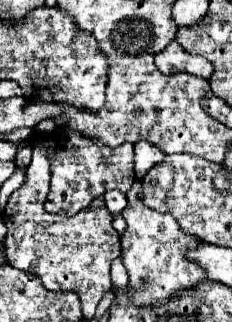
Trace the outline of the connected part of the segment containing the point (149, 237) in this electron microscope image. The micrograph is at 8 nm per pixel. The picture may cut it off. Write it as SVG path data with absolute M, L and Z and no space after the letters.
M136 181L132 189L126 193L128 205L122 211L126 219L126 229L120 235L122 241L122 263L130 275L132 287L132 303L136 305L152 305L162 299L170 299L182 289L190 289L200 281L206 281L206 271L198 267L198 263L188 261L184 255L188 249L198 247L198 239L184 235L180 225L172 219L170 213L152 211L142 203L142 185Z

